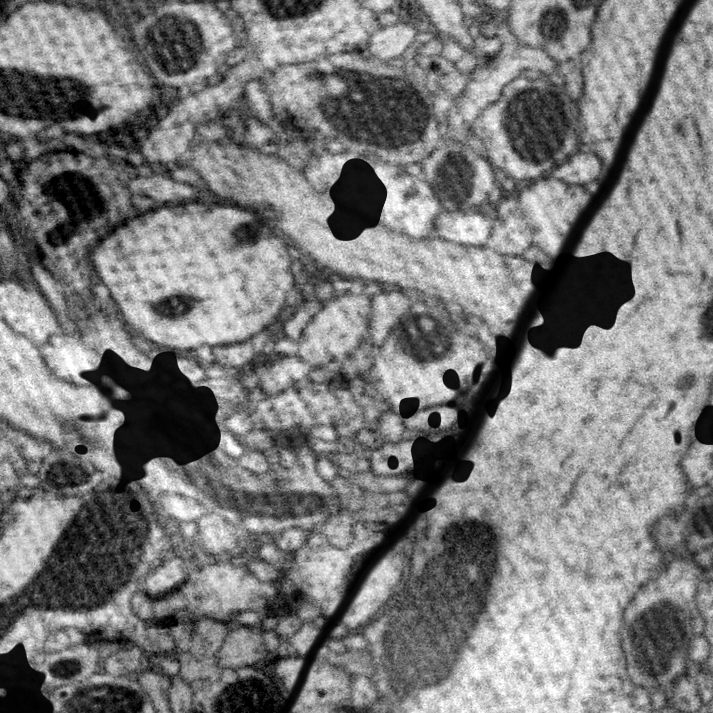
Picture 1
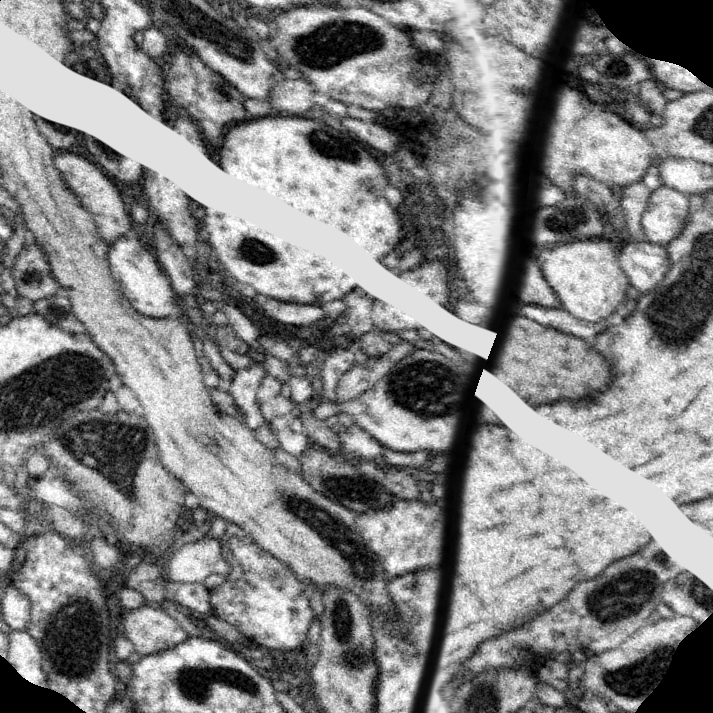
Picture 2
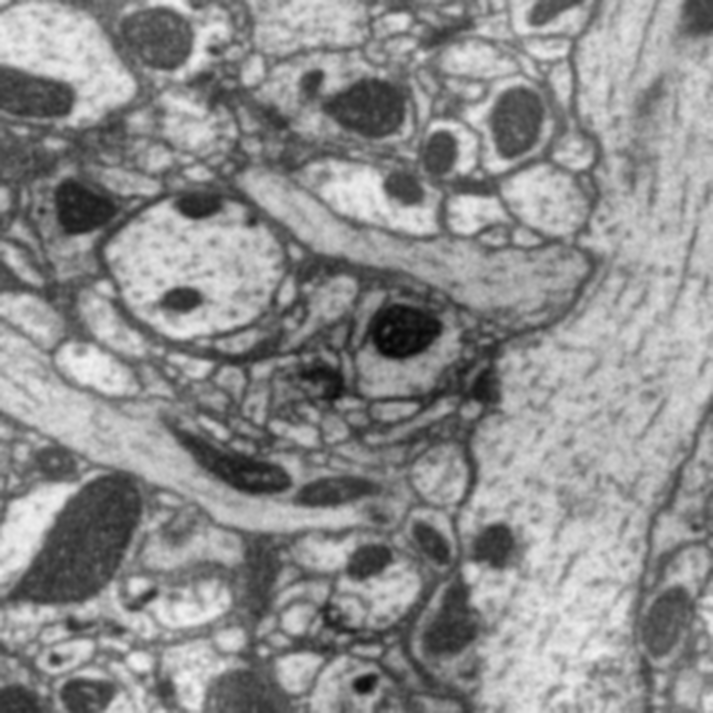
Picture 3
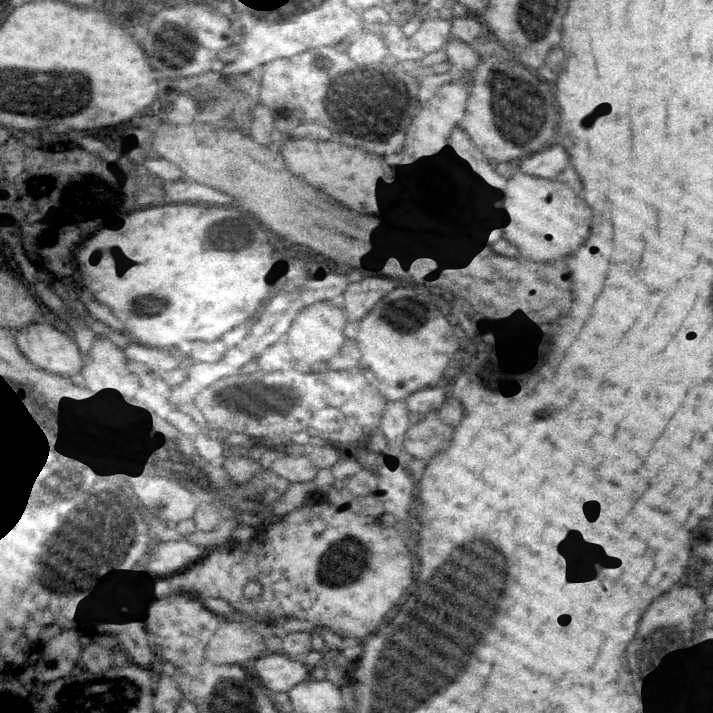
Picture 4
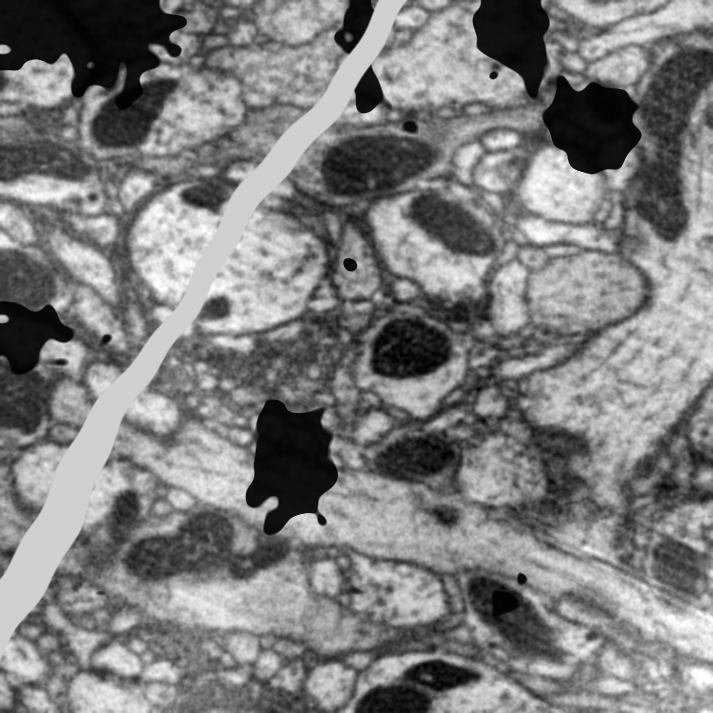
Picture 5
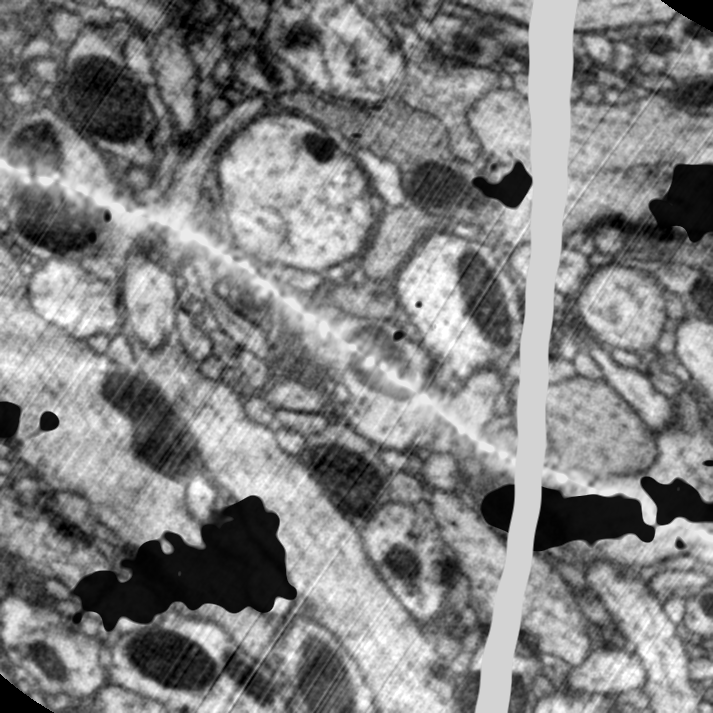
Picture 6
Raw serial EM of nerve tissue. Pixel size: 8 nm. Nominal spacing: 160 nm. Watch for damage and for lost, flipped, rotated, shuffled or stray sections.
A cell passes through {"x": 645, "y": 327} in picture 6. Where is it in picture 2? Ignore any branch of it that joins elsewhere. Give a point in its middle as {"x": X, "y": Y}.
{"x": 585, "y": 275}

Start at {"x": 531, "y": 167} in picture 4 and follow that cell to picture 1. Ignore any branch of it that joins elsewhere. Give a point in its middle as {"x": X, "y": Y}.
{"x": 582, "y": 169}

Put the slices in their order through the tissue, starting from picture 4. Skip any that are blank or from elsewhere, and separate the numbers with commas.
4, 1, 3, 2, 5, 6

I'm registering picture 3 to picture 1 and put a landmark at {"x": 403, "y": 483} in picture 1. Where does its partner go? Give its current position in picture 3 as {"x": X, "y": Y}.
{"x": 382, "y": 471}

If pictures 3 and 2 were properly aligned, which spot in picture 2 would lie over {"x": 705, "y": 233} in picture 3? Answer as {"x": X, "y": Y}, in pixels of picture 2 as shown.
{"x": 712, "y": 402}

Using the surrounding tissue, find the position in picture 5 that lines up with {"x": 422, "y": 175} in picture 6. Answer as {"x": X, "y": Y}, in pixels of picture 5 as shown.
{"x": 341, "y": 169}

